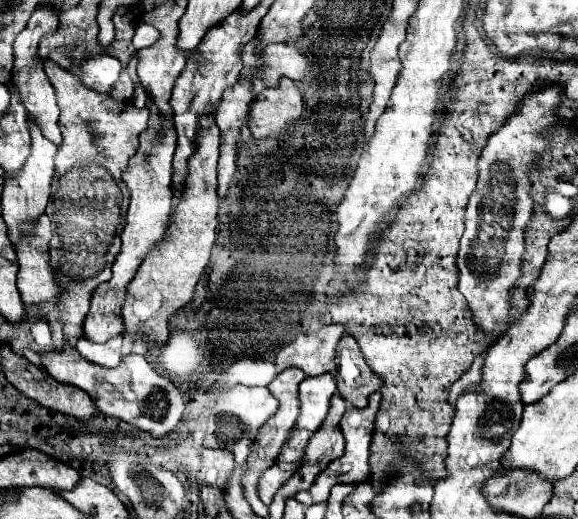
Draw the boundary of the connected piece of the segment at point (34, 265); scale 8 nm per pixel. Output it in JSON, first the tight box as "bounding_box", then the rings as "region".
{"bounding_box":[16,215,60,307],"region":[[[40,215],[36,219],[36,227],[32,227],[32,235],[28,239],[20,239],[20,247],[16,247],[18,255],[18,291],[22,295],[24,307],[32,307],[42,301],[58,301],[60,287],[54,271],[50,269],[48,243],[52,223],[48,215]]]}

